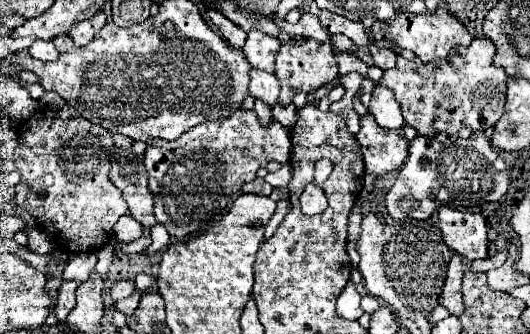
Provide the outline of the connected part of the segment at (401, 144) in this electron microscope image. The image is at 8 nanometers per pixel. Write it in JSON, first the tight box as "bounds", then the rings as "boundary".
{"bounds":[357,114,407,178],"boundary":[[[371,114],[361,118],[361,130],[357,134],[357,142],[361,144],[365,174],[373,174],[377,178],[385,178],[389,172],[399,170],[407,160],[407,138],[403,136],[403,128],[386,130],[381,128]]]}

